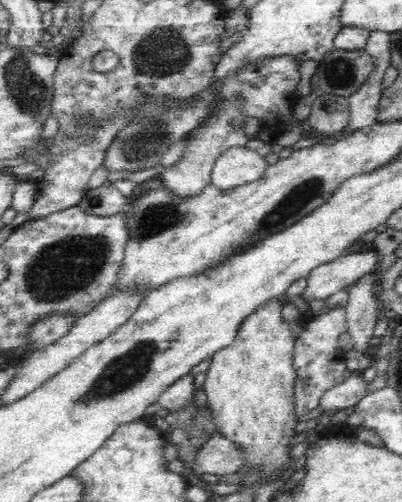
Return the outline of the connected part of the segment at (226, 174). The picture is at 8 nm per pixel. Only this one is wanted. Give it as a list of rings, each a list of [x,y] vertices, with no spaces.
[[[242,144],[227,146],[212,160],[210,181],[218,187],[228,187],[260,177],[267,162],[253,148]]]

